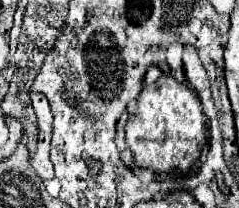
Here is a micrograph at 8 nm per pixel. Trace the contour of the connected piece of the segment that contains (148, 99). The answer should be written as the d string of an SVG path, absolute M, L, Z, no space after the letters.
M161 74L153 84L145 86L137 98L133 114L129 114L127 128L127 146L133 152L135 164L141 168L151 168L153 172L189 172L189 168L201 158L207 148L207 116L203 114L199 96L183 82L175 80L169 74Z

